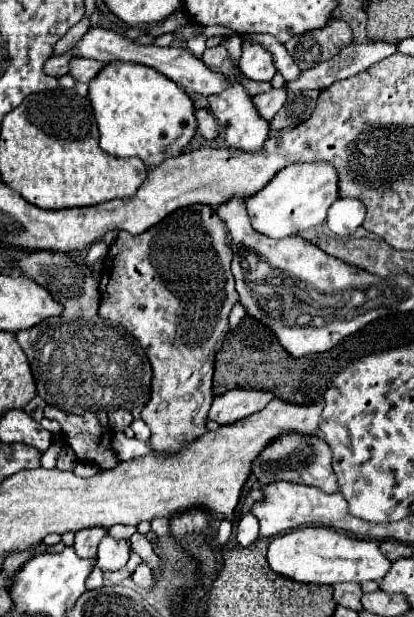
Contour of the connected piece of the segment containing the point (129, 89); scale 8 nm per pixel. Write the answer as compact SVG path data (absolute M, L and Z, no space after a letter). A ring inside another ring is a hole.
M106 64L90 82L88 98L100 128L100 148L112 156L138 156L152 168L184 152L196 134L194 102L188 92L148 66Z

